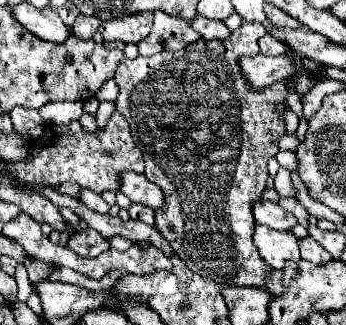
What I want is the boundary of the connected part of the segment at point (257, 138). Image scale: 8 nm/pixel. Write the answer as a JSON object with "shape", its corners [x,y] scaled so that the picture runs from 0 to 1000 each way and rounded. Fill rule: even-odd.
{"shape":[[[705,65],[694,77],[694,89],[682,89],[659,120],[624,120],[624,126],[566,126],[555,138],[543,138],[526,157],[509,163],[457,163],[439,175],[393,175],[393,182],[353,182],[341,212],[335,212],[335,255],[347,268],[347,292],[335,305],[335,342],[347,342],[364,372],[376,378],[376,403],[387,422],[387,440],[410,458],[416,477],[416,502],[422,502],[422,526],[416,538],[451,563],[480,606],[480,637],[474,649],[451,649],[451,698],[468,717],[468,729],[497,754],[497,766],[509,772],[509,785],[572,846],[595,846],[607,858],[618,858],[636,877],[711,877],[711,883],[763,883],[763,852],[775,846],[780,822],[751,797],[734,748],[728,748],[728,717],[734,717],[734,668],[728,668],[728,631],[740,618],[757,612],[757,588],[769,575],[769,551],[775,551],[775,520],[769,502],[780,483],[792,483],[803,471],[803,434],[809,422],[827,409],[827,385],[821,385],[821,360],[809,354],[809,342],[792,335],[798,317],[821,317],[827,311],[827,262],[821,249],[798,249],[751,280],[740,280],[723,255],[711,255],[705,225],[694,218],[694,182],[699,175],[734,175],[751,169],[751,145],[746,145],[746,120],[763,114],[763,83],[751,71],[717,71]]]}

